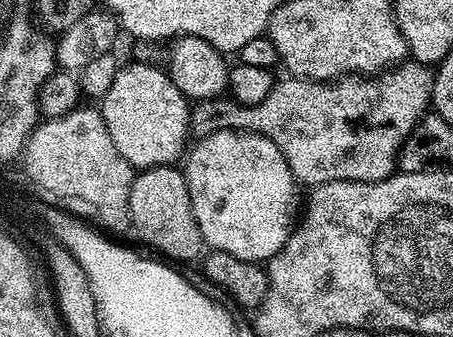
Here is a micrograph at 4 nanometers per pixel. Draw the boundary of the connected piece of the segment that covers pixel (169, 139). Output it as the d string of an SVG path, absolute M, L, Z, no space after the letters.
M134 62L127 64L126 68L125 65L118 67L111 90L99 101L99 111L103 122L107 122L111 142L115 142L115 150L119 150L134 169L173 164L176 156L186 151L185 140L190 139L190 101L173 85L168 71Z

